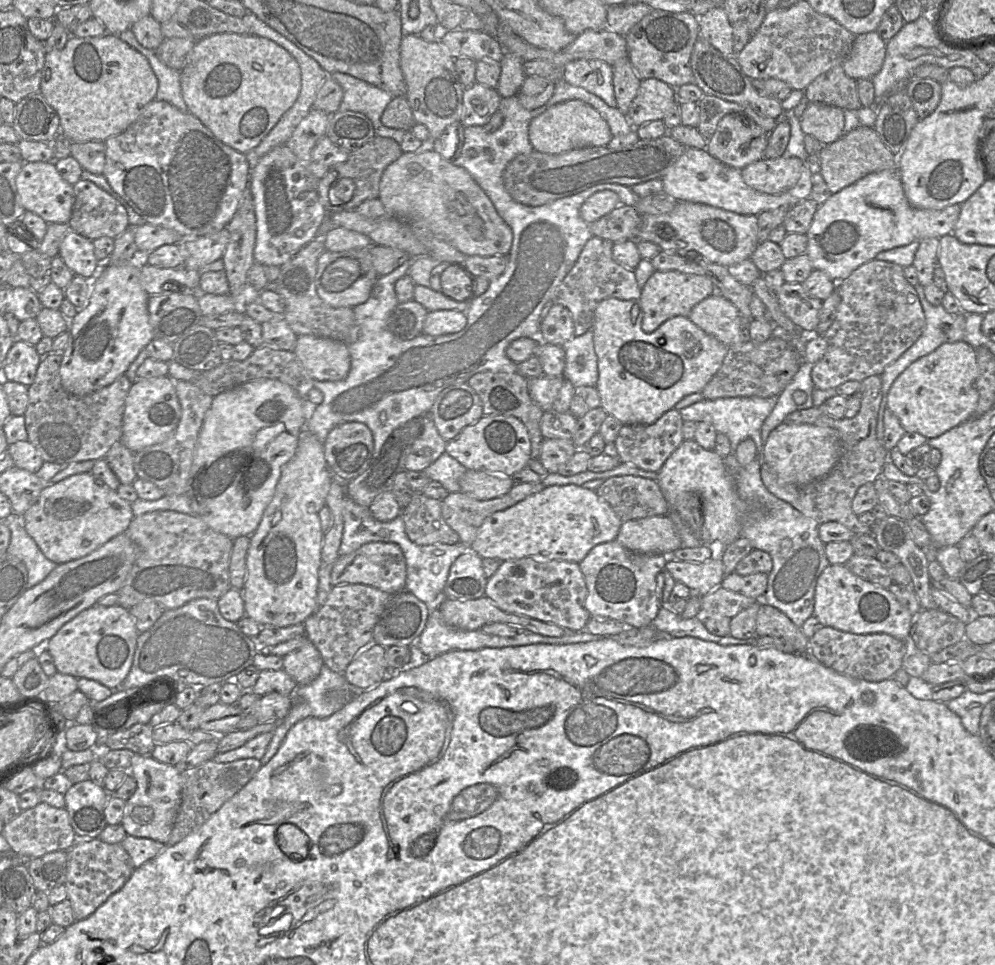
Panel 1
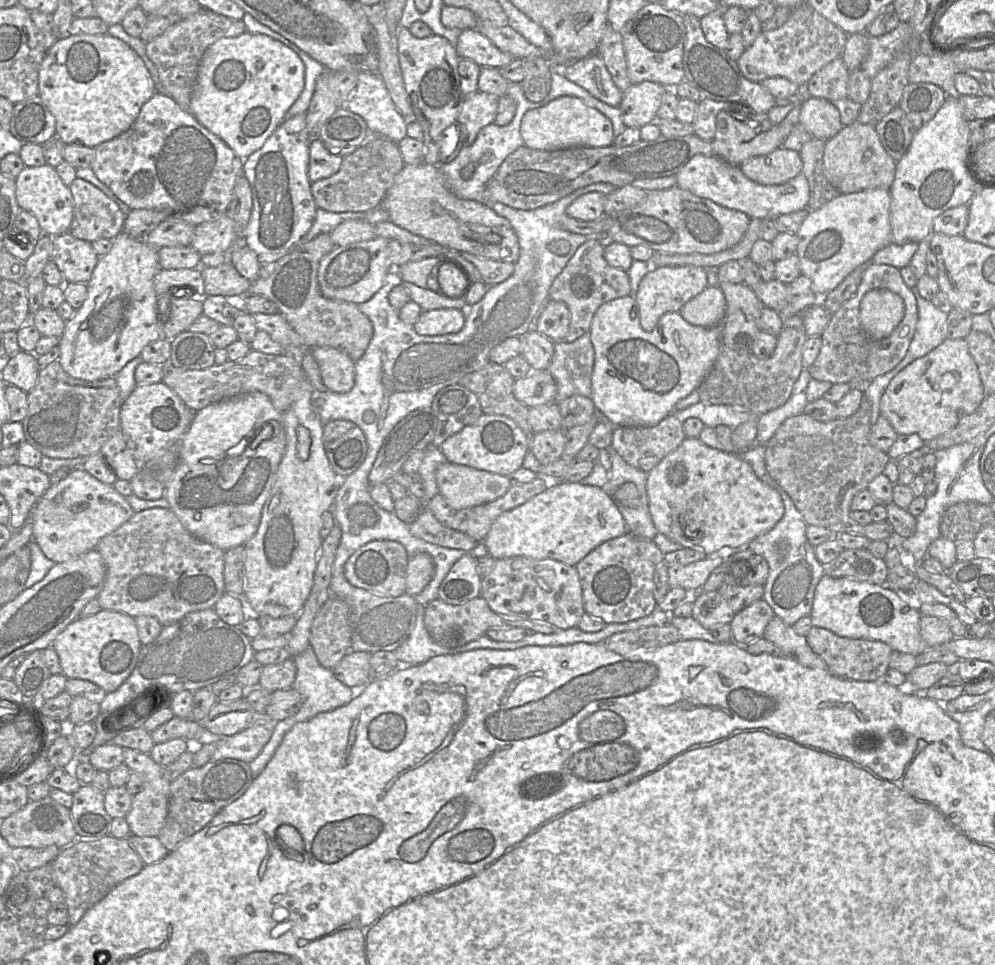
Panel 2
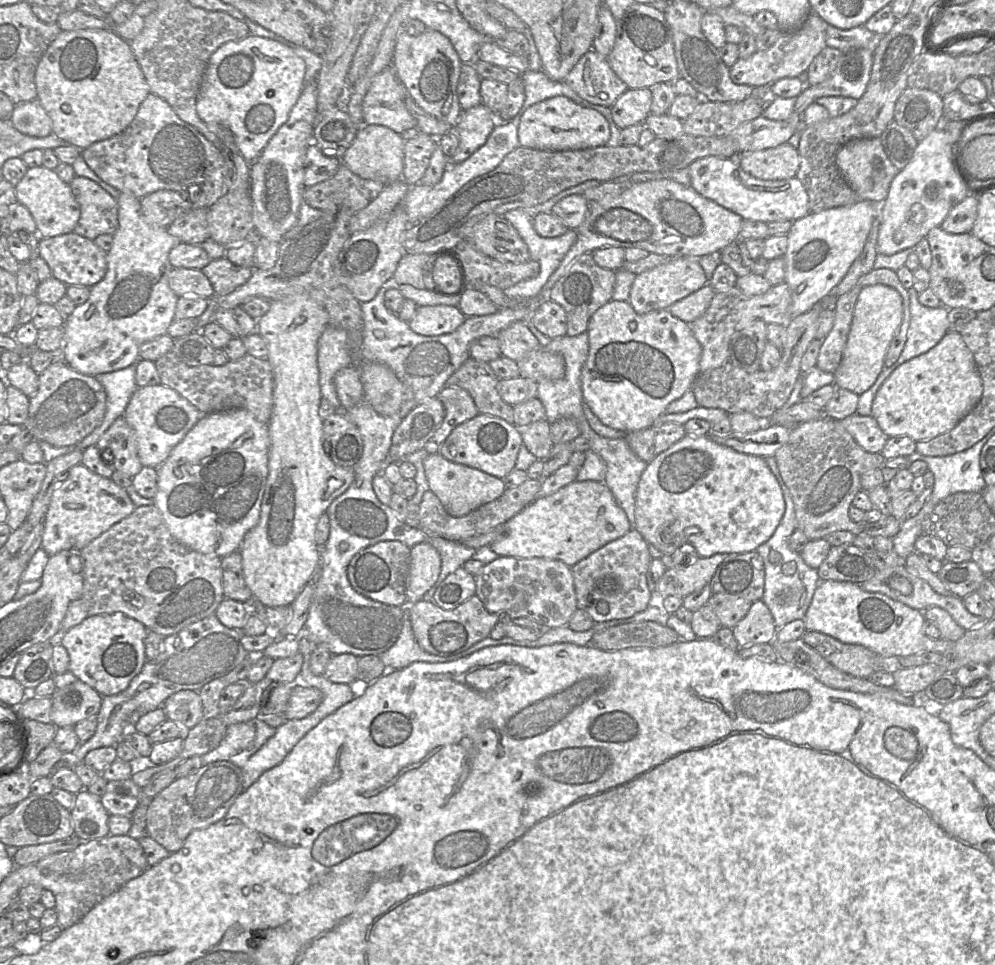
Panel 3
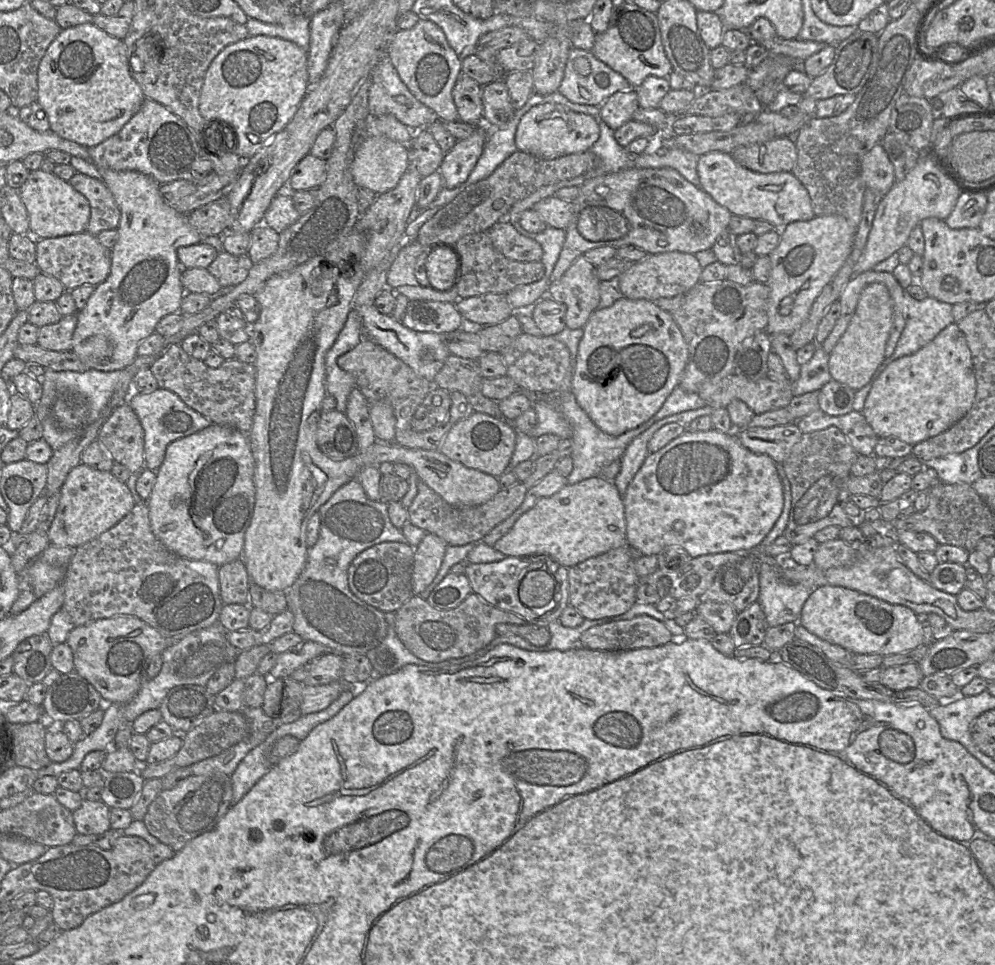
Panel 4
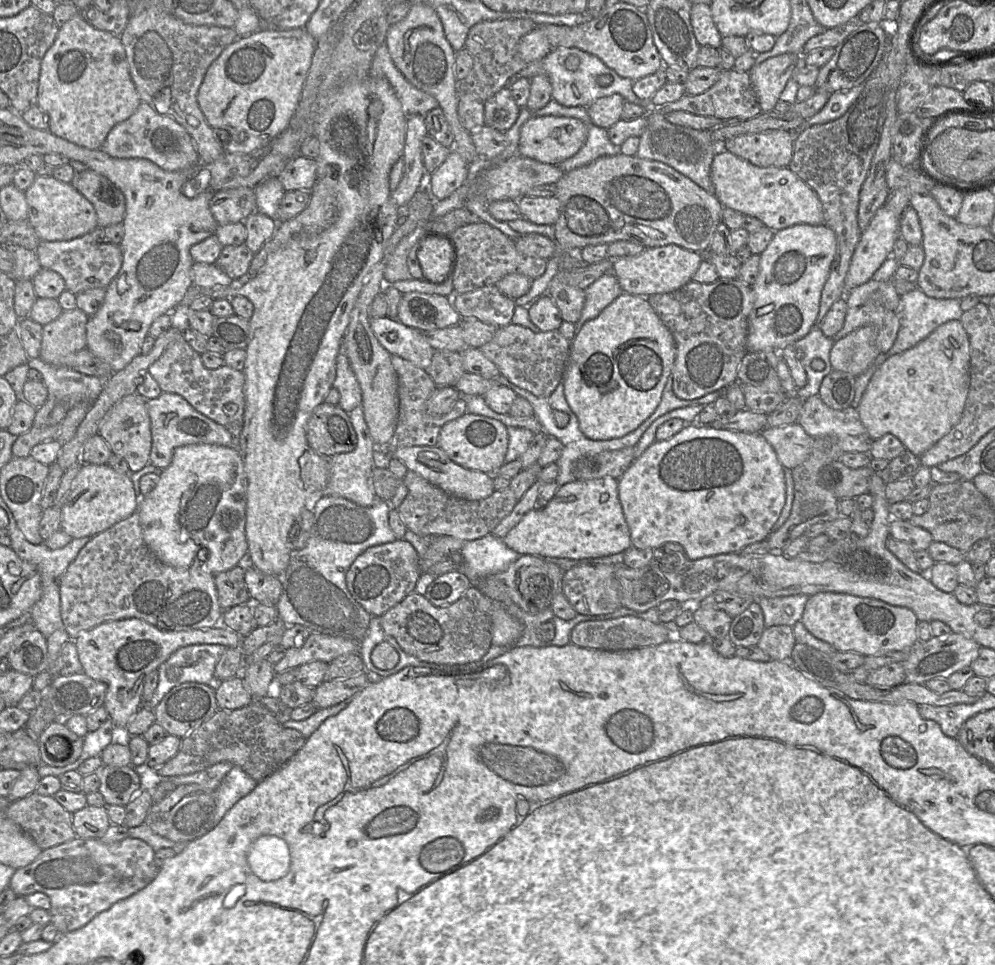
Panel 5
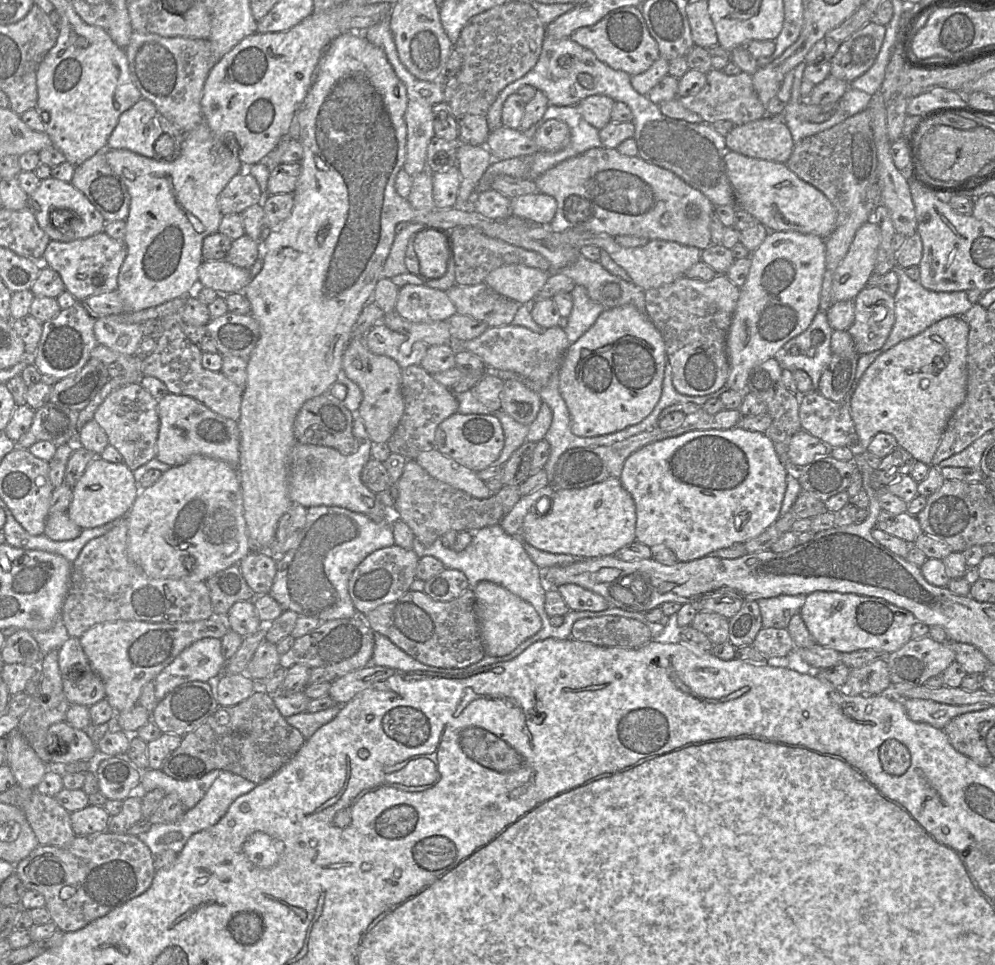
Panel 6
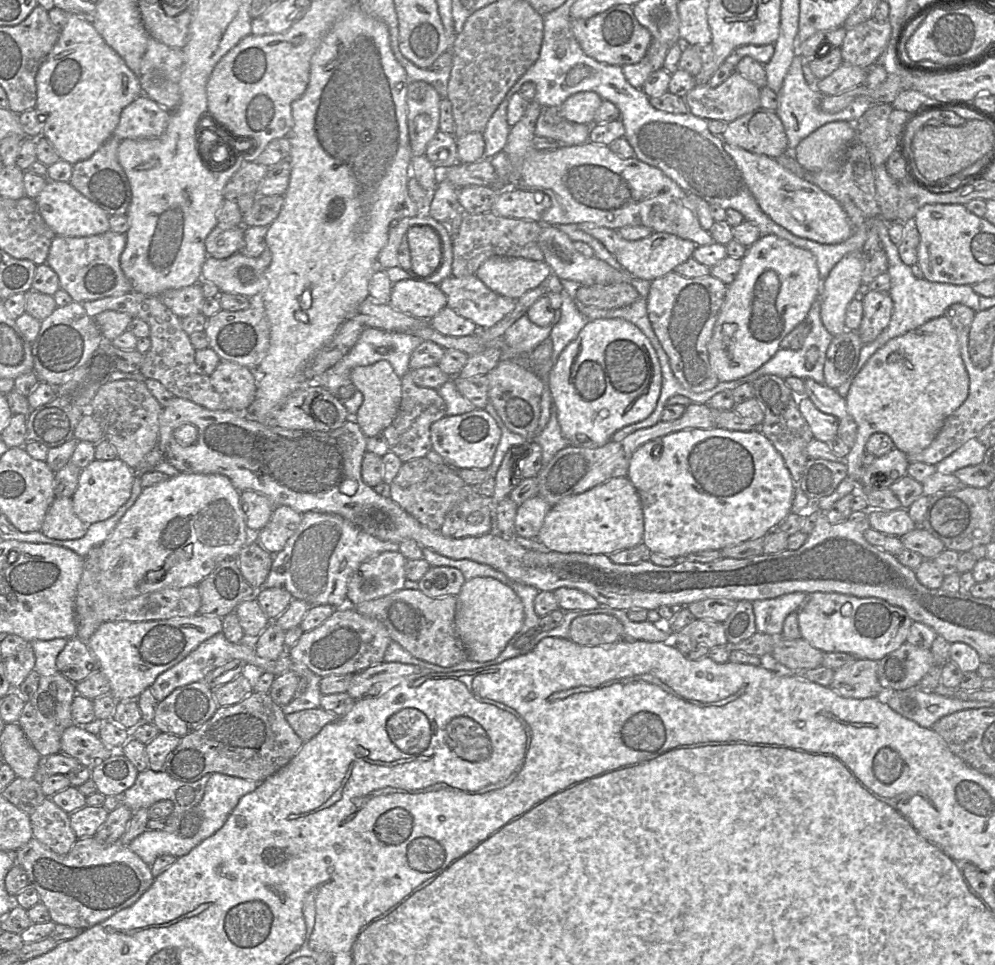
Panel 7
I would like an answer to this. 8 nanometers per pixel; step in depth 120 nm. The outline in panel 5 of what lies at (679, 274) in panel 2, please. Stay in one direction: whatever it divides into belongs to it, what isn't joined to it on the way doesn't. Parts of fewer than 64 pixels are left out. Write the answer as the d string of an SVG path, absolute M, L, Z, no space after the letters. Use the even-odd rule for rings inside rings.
M670 244L663 247L645 248L638 255L612 260L612 272L624 293L650 297L676 291L690 282L703 261L703 256L702 253Z

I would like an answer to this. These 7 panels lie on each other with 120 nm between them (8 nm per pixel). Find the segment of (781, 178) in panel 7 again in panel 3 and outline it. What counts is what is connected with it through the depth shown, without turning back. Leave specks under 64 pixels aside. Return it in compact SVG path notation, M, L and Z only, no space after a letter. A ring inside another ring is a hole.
M707 156L688 166L690 185L700 195L739 214L743 219L762 221L795 221L806 216L809 199L802 182L793 177L783 180L763 180L746 173L735 158Z

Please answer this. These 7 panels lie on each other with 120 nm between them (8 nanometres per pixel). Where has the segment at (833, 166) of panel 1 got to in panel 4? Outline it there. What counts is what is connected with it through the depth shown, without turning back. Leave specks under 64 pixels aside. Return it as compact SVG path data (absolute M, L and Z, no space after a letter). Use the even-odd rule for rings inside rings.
M881 143L863 156L860 172L866 187L877 191L881 196L885 196L896 182L894 166Z

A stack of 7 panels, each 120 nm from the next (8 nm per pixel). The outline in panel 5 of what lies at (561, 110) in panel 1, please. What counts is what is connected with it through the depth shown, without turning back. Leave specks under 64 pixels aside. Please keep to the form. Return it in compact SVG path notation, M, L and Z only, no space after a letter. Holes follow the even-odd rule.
M535 116L521 127L518 153L551 165L558 165L575 155L584 145L588 130L577 118L563 116Z

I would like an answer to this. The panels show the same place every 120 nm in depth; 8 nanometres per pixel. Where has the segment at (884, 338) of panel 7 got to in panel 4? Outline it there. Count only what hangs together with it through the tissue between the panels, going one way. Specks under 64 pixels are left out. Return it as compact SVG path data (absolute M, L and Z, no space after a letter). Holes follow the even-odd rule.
M904 290L904 319L905 327L902 331L900 339L896 345L893 354L890 357L885 357L883 362L874 372L870 381L861 389L855 392L853 410L856 412L862 412L865 404L865 400L879 375L884 369L893 361L903 357L916 353L921 348L931 342L944 328L953 323L952 306L949 303L938 301L930 296L927 296L923 300L915 300L909 293Z

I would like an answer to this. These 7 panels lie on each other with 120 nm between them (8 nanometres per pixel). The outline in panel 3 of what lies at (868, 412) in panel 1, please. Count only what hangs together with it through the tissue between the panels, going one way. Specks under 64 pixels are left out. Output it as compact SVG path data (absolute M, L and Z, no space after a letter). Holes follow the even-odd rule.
M822 416L818 420L796 425L791 429L788 441L776 451L774 458L793 499L797 529L810 541L824 538L836 531L889 538L895 537L900 531L903 520L893 516L883 516L877 522L851 520L849 508L855 495L862 489L862 475L882 469L885 458L881 453L867 452L858 445L840 420Z

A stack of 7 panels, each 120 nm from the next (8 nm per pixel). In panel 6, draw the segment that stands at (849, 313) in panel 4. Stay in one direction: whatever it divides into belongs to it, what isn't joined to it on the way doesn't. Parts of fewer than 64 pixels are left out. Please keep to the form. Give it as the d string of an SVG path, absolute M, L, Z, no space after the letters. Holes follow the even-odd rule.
M879 286L862 289L853 300L855 319L847 330L861 355L881 349L895 322L893 295Z

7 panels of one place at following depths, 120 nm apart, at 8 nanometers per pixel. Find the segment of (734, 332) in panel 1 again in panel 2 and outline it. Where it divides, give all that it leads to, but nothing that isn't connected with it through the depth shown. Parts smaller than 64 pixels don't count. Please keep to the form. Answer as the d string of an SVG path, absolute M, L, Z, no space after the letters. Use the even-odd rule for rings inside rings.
M707 286L679 310L684 320L692 325L712 328L721 326L727 310L727 301L717 286Z

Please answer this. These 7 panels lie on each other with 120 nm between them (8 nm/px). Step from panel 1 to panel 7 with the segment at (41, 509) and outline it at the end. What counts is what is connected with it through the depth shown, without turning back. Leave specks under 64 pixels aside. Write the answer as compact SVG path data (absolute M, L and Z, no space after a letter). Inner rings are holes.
M119 458L94 460L82 469L78 487L72 496L75 514L87 525L112 517L130 498L136 473Z

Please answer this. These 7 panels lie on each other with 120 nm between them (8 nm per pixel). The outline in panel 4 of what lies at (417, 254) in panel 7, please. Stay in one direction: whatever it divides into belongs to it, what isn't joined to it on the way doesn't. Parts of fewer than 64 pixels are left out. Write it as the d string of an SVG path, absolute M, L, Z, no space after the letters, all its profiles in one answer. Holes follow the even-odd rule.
M437 245L431 248L426 261L431 287L446 291L456 284L456 259L456 253L450 247Z

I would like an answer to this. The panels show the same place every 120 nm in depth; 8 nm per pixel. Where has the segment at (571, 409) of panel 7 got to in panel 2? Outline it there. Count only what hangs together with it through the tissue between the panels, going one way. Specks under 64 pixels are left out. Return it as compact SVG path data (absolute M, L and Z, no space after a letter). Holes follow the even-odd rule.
M624 296L614 300L603 303L595 312L591 326L589 329L591 342L594 348L595 359L591 377L592 393L591 399L595 405L596 411L599 412L602 417L607 419L613 426L655 426L666 416L670 415L674 406L678 401L687 397L694 390L697 390L703 379L706 377L710 369L713 367L717 360L721 347L722 347L722 335L721 326L715 326L712 328L705 328L702 326L692 325L682 318L679 312L667 312L661 316L655 328L651 331L646 331L641 327L640 316L638 313L638 306L635 297Z

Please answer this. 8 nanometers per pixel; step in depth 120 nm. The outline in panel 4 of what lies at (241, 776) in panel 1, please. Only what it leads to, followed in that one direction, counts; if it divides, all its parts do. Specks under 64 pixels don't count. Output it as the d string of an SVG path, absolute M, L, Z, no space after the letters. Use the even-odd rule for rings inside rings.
M215 772L204 775L191 775L175 787L162 790L149 805L143 818L148 832L175 853L190 840L212 830L232 806L231 776Z

